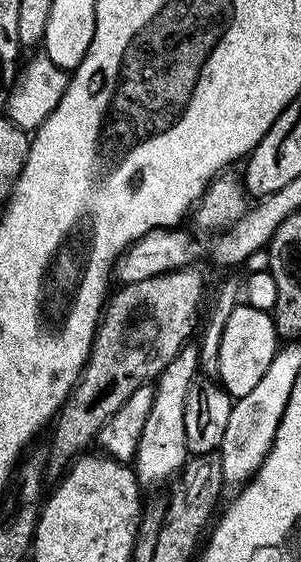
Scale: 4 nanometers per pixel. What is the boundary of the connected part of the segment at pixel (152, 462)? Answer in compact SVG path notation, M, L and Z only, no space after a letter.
M190 342L175 354L175 358L171 358L171 362L167 362L167 366L153 384L151 414L147 414L147 422L143 425L143 434L139 438L139 450L135 457L137 482L146 489L157 488L165 483L168 485L185 466L190 453L187 450L187 433L183 426L183 409L187 407L187 390L198 375L199 348L196 343Z

